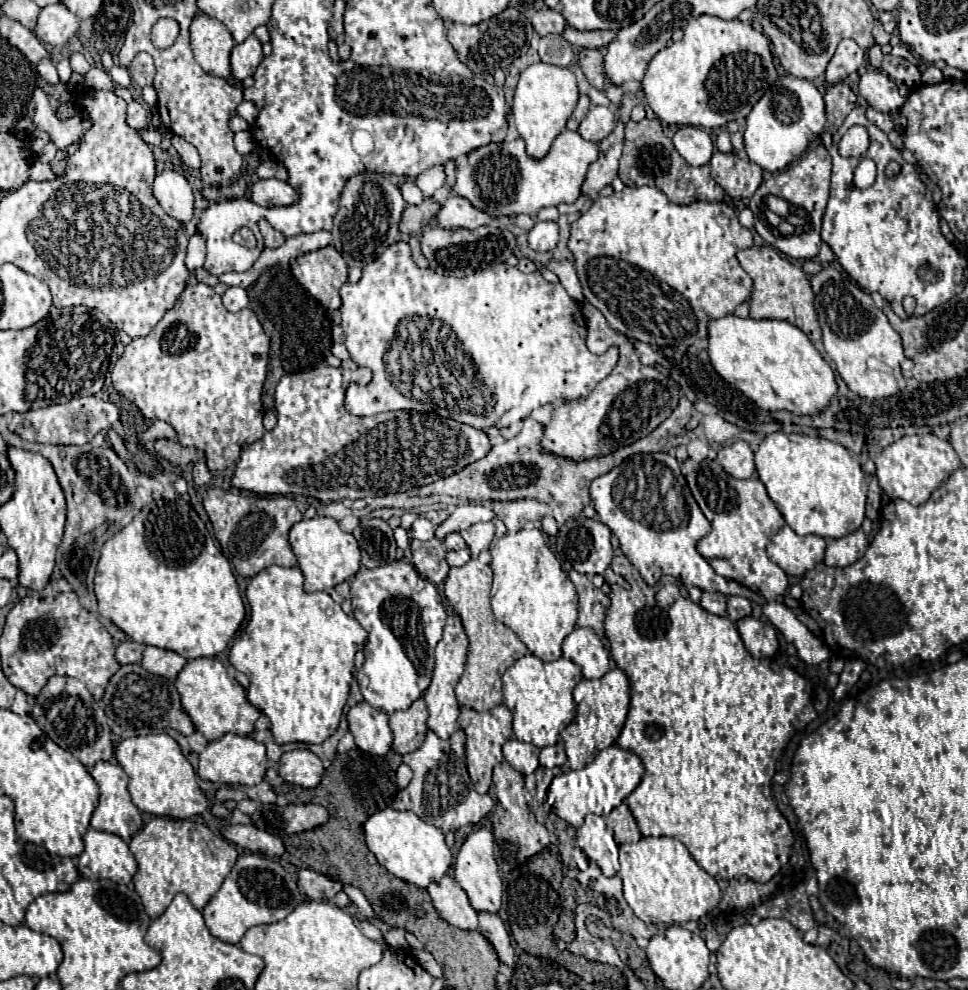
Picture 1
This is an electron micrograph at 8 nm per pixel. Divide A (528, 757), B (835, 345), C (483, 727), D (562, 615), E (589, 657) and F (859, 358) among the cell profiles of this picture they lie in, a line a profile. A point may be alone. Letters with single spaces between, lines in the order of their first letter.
A
B F
C
D
E

